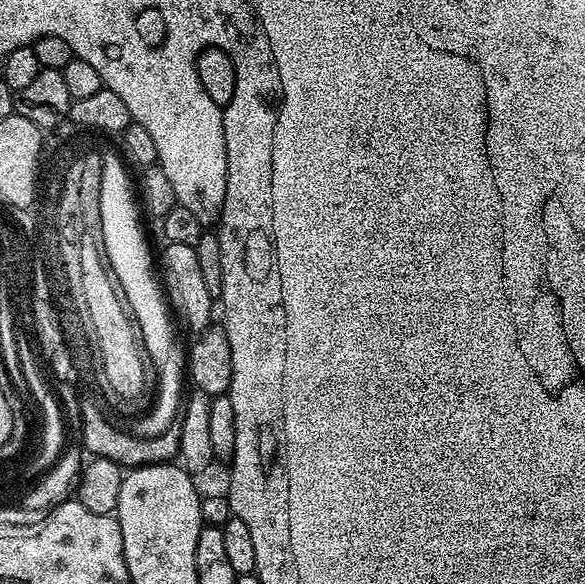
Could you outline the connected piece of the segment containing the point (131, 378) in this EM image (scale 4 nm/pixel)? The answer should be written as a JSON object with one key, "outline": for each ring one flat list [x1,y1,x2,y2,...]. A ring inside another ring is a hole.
{"outline":[[87,233,84,234,82,244,84,251,81,251,80,263,84,263,84,287,92,310,93,323,96,323,96,330,99,331,98,362,104,370,104,379,114,394,121,395,124,399,136,399,144,391,144,363,146,367,146,355,142,350,137,326,121,296,113,292,111,284,108,283,106,269,109,264,106,257,98,254,101,247,93,239,88,239]]}

